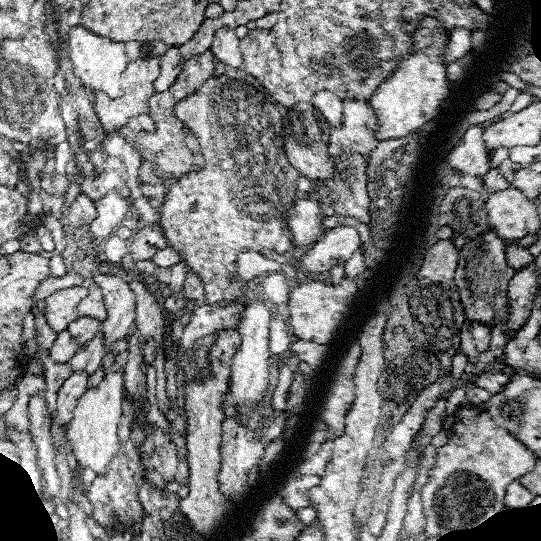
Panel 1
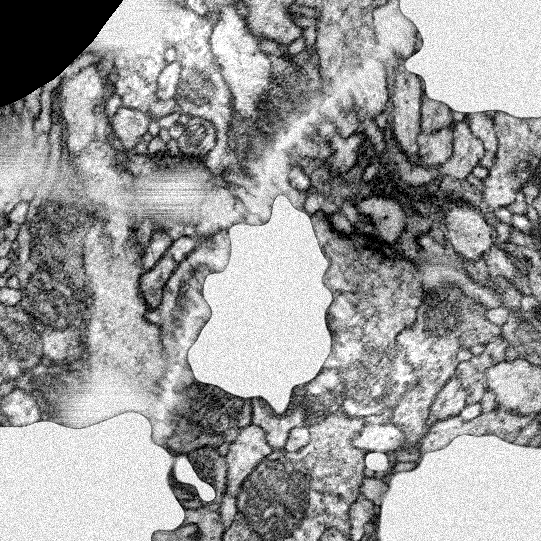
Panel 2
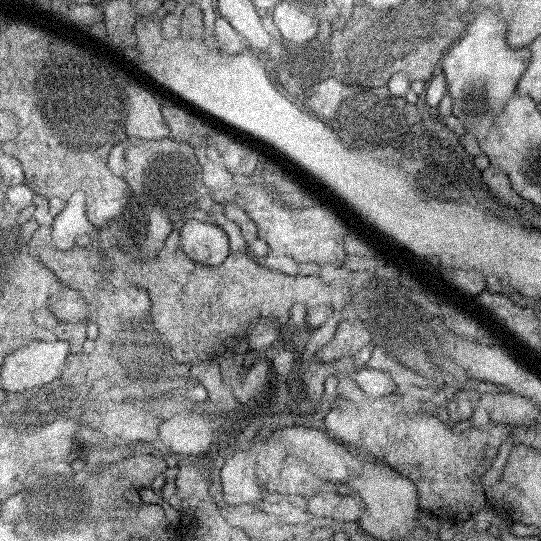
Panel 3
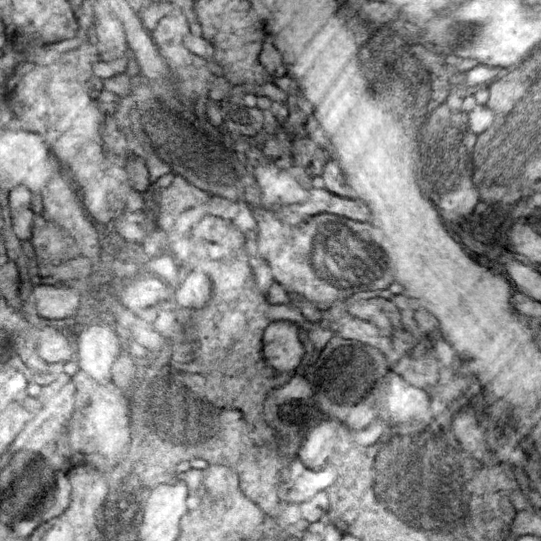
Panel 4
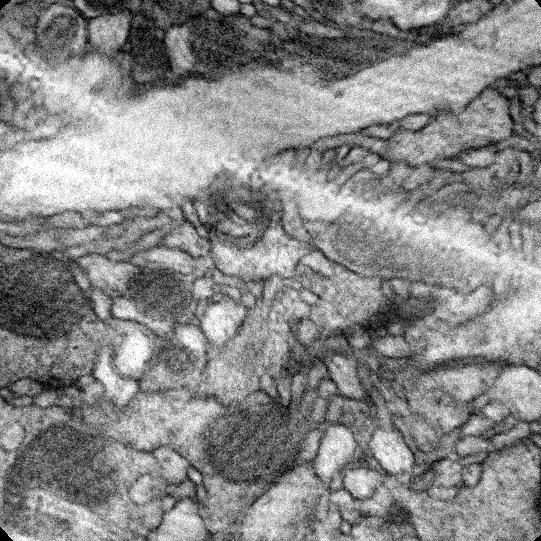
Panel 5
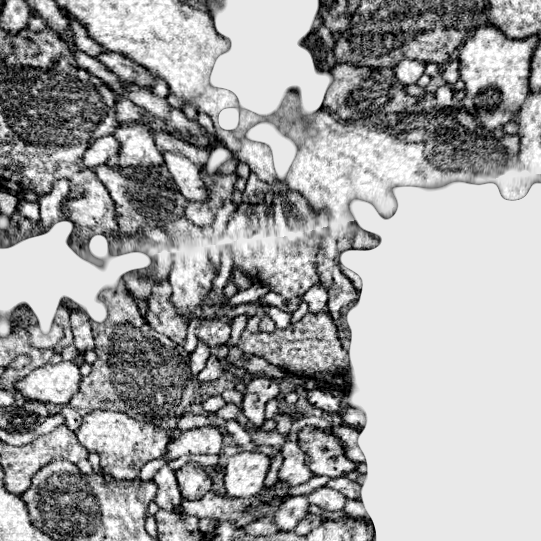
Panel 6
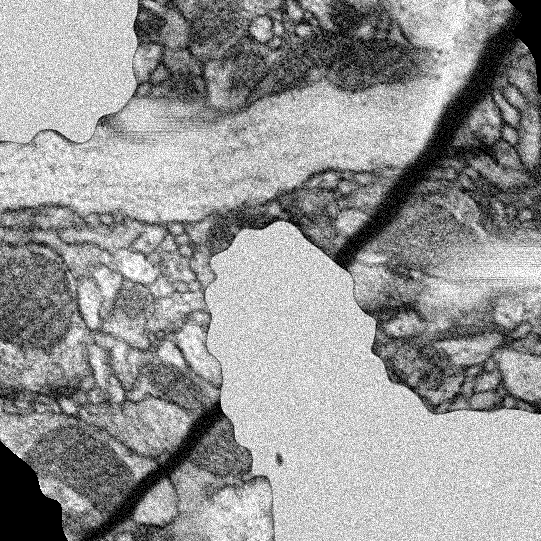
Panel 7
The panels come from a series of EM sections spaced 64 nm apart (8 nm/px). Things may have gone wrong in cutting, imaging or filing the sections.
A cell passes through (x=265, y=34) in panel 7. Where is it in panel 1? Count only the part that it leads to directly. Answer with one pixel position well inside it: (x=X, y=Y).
(x=479, y=334)

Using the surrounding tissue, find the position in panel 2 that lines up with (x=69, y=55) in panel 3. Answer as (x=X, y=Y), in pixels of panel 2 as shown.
(x=250, y=539)

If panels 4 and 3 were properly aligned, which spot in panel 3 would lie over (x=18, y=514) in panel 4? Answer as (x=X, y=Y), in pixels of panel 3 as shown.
(x=27, y=512)

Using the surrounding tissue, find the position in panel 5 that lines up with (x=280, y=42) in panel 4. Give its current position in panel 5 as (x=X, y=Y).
(x=419, y=106)

